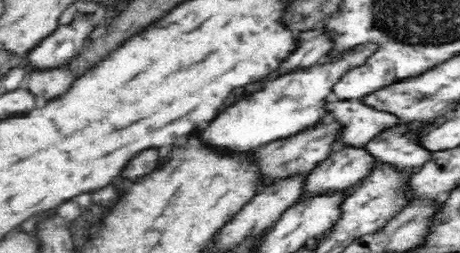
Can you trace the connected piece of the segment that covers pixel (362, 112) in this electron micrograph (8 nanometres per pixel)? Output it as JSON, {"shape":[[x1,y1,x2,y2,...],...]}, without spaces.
{"shape":[[329,99,323,110,324,121,319,124,332,122,340,127,340,132,334,140,336,148,348,146,362,149,378,132,382,132,382,128,386,129,396,122,396,118,392,118,390,114,368,108,362,104,361,99]]}

